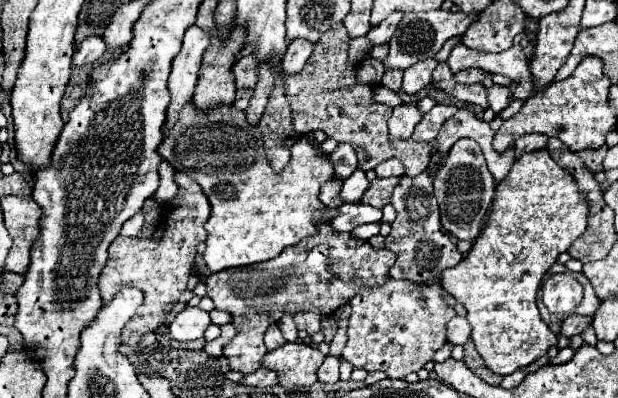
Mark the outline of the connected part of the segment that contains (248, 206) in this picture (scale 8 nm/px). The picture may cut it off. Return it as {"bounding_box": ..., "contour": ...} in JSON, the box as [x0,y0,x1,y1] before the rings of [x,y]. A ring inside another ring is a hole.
{"bounding_box":[158,99,334,273],"contour":[[[190,99],[180,111],[178,123],[172,129],[168,129],[164,123],[162,133],[164,133],[164,139],[158,147],[160,157],[166,159],[176,171],[194,177],[210,201],[212,213],[204,225],[208,231],[204,261],[212,273],[218,273],[222,269],[232,269],[232,267],[244,267],[250,263],[260,263],[264,259],[268,261],[278,253],[282,253],[282,249],[294,243],[300,243],[304,237],[316,233],[312,215],[318,209],[326,211],[326,207],[318,201],[318,191],[326,181],[334,177],[334,169],[328,155],[324,155],[324,151],[314,147],[308,135],[304,135],[304,139],[300,139],[292,147],[292,157],[288,165],[280,173],[276,173],[272,171],[266,159],[258,127],[250,125],[246,119],[246,113],[238,111],[234,105],[218,105],[218,107],[200,111]]]}

